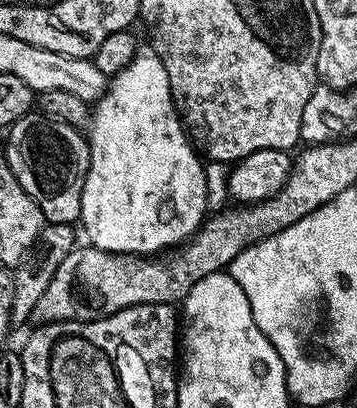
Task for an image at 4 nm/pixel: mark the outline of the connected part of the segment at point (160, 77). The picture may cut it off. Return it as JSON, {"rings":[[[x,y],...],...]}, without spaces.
{"rings":[[[145,47],[134,53],[131,63],[108,82],[105,92],[92,106],[87,140],[89,170],[83,183],[79,221],[85,224],[88,244],[108,253],[157,255],[184,245],[201,228],[201,222],[207,216],[205,204],[209,201],[205,169],[201,166],[198,150],[191,144],[191,138],[177,116],[171,87],[167,83],[167,67],[163,67],[152,48]]]}

